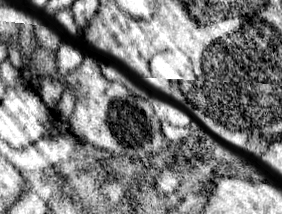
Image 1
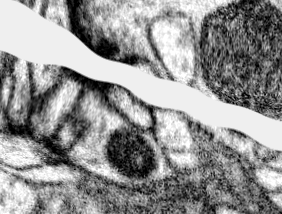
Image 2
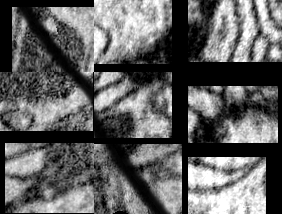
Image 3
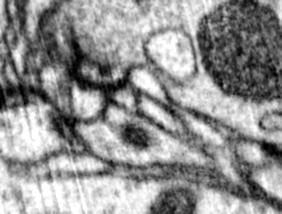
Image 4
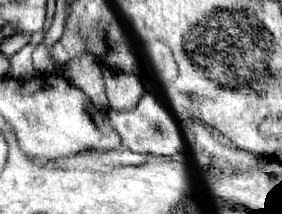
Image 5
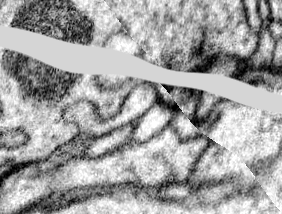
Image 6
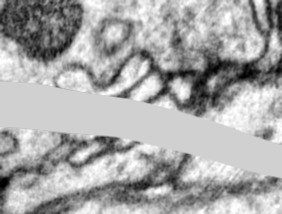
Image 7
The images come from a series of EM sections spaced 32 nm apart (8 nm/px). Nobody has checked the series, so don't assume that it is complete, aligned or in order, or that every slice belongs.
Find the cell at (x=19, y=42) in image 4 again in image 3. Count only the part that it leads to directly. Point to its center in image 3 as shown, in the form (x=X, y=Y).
(x=261, y=46)

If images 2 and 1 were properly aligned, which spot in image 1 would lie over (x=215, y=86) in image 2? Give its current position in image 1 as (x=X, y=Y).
(x=196, y=100)

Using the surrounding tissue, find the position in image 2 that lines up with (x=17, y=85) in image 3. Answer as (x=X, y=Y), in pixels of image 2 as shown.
(x=275, y=95)

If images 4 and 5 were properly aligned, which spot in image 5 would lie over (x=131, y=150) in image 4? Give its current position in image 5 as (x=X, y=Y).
(x=157, y=142)

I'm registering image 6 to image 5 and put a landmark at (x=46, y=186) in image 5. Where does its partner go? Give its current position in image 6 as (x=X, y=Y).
(x=265, y=210)

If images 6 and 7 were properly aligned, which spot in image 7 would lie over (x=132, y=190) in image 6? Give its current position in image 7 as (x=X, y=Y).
(x=117, y=190)

